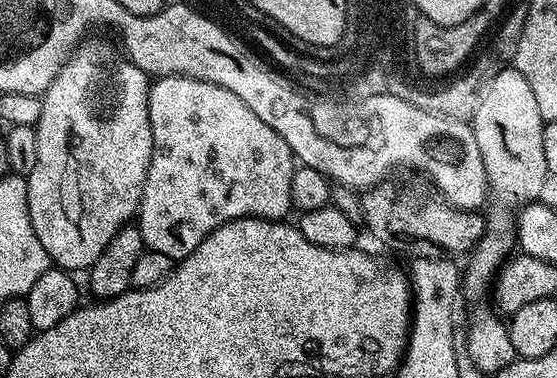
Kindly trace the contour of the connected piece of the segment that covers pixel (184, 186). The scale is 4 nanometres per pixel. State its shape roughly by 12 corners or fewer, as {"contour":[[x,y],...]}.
{"contour":[[156,77],[137,211],[147,250],[194,254],[292,209],[297,159],[241,96]]}

